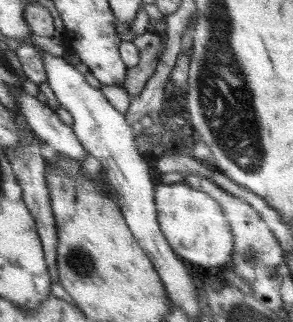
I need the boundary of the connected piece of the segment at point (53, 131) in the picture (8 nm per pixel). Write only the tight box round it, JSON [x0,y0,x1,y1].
[16,92,86,159]

